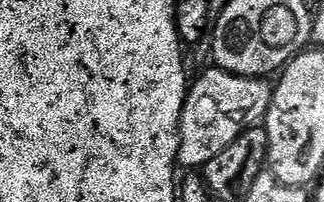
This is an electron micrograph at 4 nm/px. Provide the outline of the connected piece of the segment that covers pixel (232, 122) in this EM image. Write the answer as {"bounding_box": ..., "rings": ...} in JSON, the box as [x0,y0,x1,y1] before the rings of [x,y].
{"bounding_box":[178,66,273,168],"rings":[[[218,66],[211,68],[194,85],[192,83],[186,93],[184,110],[181,113],[178,154],[178,163],[182,167],[203,168],[223,152],[235,137],[253,125],[258,125],[269,111],[273,99],[273,86],[268,79],[227,73]]]}

